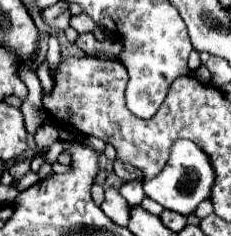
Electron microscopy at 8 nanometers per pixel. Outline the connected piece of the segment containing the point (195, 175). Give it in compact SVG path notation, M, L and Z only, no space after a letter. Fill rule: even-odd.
M179 139L171 147L167 165L161 169L161 173L155 179L145 181L143 189L145 189L145 195L151 199L157 199L159 205L169 207L171 211L179 211L181 215L189 217L195 213L195 207L201 201L209 199L211 185L213 185L213 167L209 163L209 157L195 143L187 139Z

